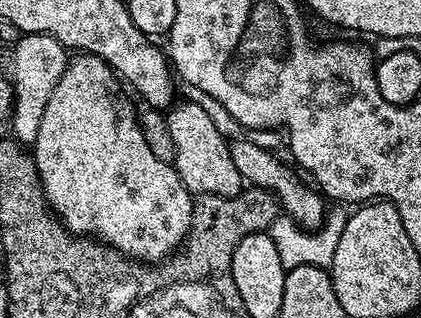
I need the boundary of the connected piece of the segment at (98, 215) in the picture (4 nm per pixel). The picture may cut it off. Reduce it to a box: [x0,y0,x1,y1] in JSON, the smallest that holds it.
[34,52,194,264]

